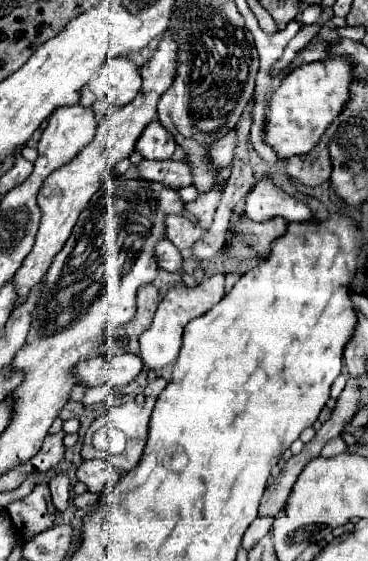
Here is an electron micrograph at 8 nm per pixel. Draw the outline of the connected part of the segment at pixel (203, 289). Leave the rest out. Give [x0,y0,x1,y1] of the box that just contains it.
[139,272,225,370]

